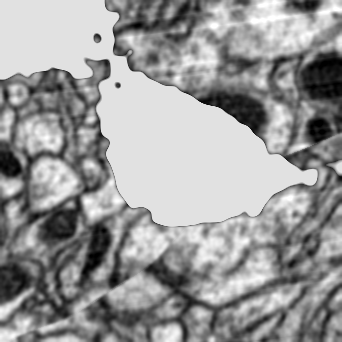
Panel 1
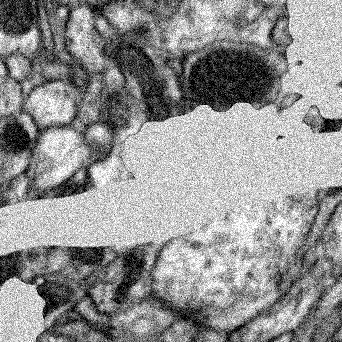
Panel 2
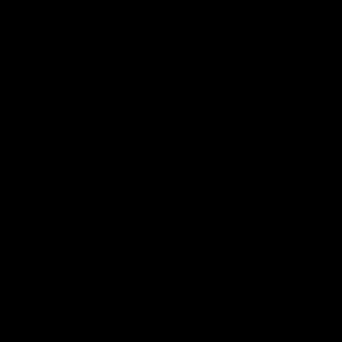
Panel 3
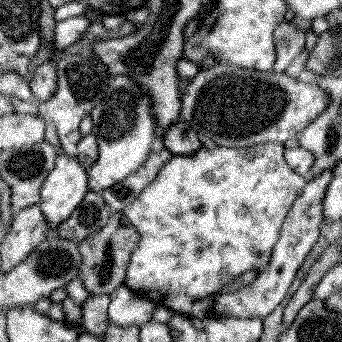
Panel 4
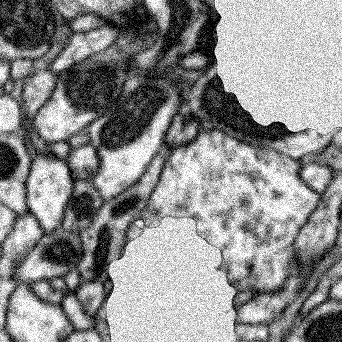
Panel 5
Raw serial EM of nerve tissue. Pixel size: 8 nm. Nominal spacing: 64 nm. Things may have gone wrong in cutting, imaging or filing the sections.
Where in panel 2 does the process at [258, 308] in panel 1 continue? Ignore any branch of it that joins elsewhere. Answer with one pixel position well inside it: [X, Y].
[289, 314]

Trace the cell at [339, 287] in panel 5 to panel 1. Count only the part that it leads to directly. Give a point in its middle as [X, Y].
[341, 300]

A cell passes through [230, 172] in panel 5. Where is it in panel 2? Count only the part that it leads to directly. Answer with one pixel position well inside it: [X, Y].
[240, 232]

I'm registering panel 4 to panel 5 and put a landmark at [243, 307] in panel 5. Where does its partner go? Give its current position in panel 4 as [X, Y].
[238, 300]

